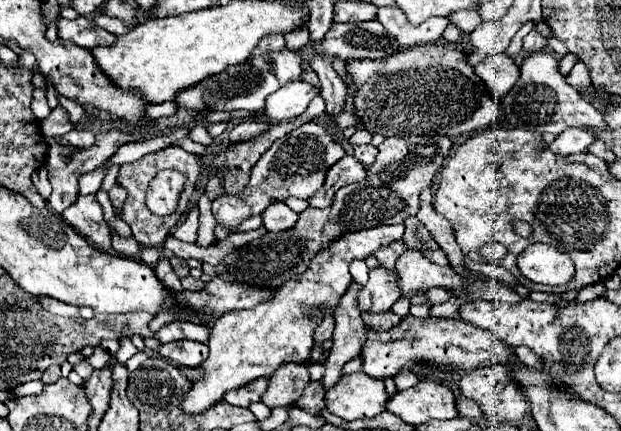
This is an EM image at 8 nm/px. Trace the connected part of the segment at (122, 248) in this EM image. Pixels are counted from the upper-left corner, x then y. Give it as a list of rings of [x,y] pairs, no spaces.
[[[112,230],[112,248],[118,252],[118,254],[122,254],[122,256],[128,256],[128,258],[132,258],[132,256],[136,256],[140,250],[142,250],[142,246],[138,244],[138,240],[136,238],[122,238],[122,236],[118,236],[114,230]]]

